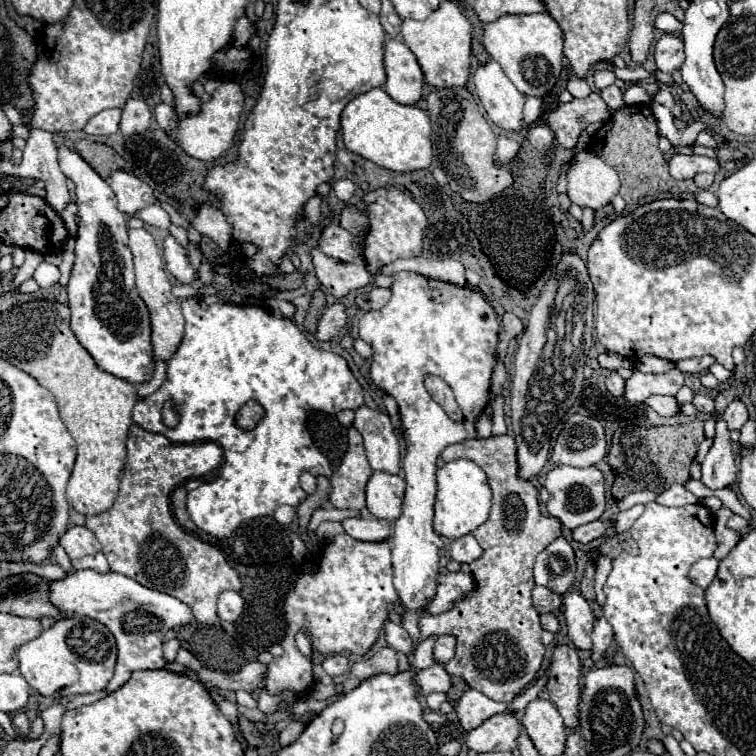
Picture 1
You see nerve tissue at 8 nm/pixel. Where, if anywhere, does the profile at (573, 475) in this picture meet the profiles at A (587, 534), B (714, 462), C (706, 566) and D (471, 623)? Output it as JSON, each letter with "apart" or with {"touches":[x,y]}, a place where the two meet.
{"A":{"touches":[586,523]},"B":"apart","C":"apart","D":{"touches":[555,518]}}

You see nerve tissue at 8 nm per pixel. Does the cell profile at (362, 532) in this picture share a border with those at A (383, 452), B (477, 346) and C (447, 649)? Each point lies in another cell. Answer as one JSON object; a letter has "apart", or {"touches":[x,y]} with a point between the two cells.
{"A":"apart","B":{"touches":[391,531]},"C":"apart"}

